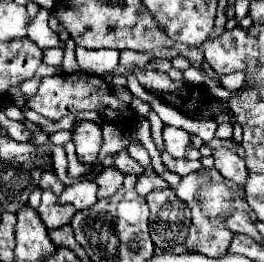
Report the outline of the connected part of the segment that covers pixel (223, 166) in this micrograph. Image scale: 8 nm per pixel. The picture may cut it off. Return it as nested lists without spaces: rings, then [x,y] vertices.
[[[216,149],[214,151],[214,167],[224,175],[224,179],[236,183],[236,185],[244,185],[244,181],[248,179],[248,167],[244,165],[244,161],[236,155],[236,151],[230,149]]]

